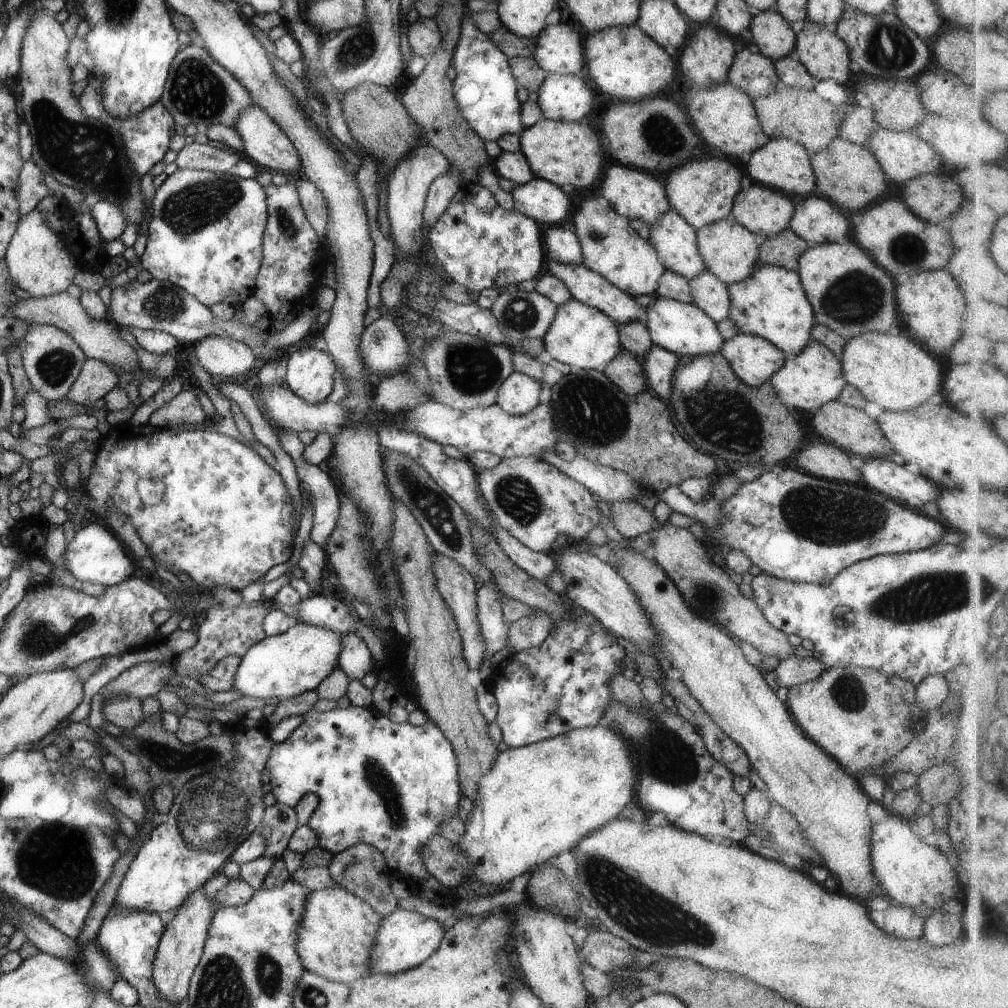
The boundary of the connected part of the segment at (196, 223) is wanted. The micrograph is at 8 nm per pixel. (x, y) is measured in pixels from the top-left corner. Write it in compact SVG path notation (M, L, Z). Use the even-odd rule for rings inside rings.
M178 169L166 178L159 188L156 188L156 194L151 202L152 221L148 224L148 244L141 257L140 269L147 270L159 282L168 282L173 286L178 286L181 290L186 290L190 296L196 298L197 302L202 302L205 306L210 307L212 304L224 302L236 310L238 306L243 305L244 300L253 295L256 276L263 260L264 232L268 226L268 198L266 198L264 188L258 184L255 178L246 180L231 173L214 173L202 169Z

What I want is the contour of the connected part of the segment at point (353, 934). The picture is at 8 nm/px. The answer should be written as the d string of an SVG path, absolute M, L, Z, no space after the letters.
M342 888L311 891L306 898L304 914L302 914L299 925L299 940L297 941L297 954L304 969L325 980L348 986L352 986L361 977L371 975L371 955L375 948L382 918L380 914L372 910L372 906L368 902L360 900L360 898Z

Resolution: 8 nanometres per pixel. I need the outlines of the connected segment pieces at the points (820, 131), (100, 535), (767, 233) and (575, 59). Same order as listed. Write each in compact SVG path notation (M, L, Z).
M781 85L772 94L754 99L753 106L760 127L769 139L788 138L814 154L828 148L832 140L838 138L840 124L849 107L849 105L834 106L832 102L818 99L814 89L794 90Z
M92 522L76 531L72 542L66 545L64 563L66 569L76 579L77 585L90 582L110 588L126 581L134 572L134 560L126 554L116 536L104 524L98 522Z
M752 183L736 194L731 218L749 232L765 239L789 228L794 212L795 199Z
M546 26L535 41L533 60L545 72L562 76L584 75L582 42L570 26Z

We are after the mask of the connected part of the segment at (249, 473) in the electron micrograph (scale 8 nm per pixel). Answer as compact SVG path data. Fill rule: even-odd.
M121 424L114 426L114 430L110 434L104 435L98 440L95 454L92 474L88 478L86 489L96 505L96 510L102 512L106 508L108 500L112 500L116 510L122 516L130 518L132 526L136 528L140 540L146 546L148 554L151 555L150 558L154 558L154 560L156 558L162 562L162 565L175 575L187 574L198 589L212 593L214 587L226 585L229 588L242 591L248 585L256 583L258 578L264 577L272 567L284 564L291 558L295 542L294 534L299 529L299 524L296 524L296 520L294 520L292 496L290 496L278 470L275 471L272 466L268 466L268 462L264 462L262 456L254 452L252 448L237 442L234 438L208 430L174 434L168 428L155 428L154 426L144 426L144 424L140 428L136 428L131 424Z

